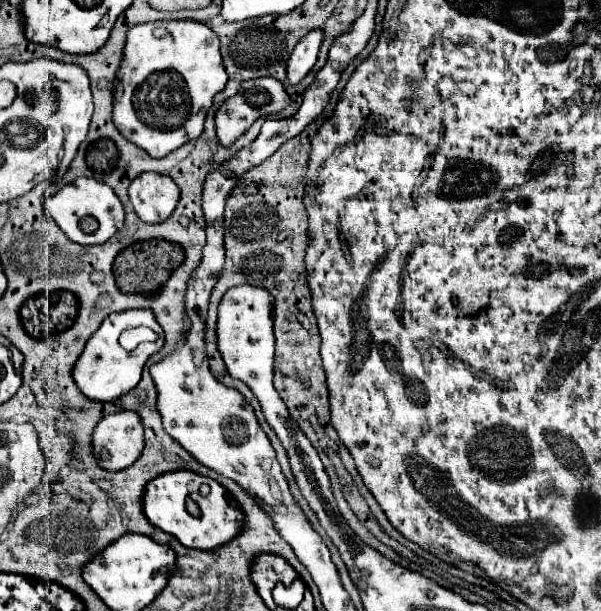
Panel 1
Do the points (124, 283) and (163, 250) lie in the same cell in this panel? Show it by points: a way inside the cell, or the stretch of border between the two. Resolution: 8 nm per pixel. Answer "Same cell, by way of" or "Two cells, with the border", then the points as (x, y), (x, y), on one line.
Same cell, by way of (143, 269)

